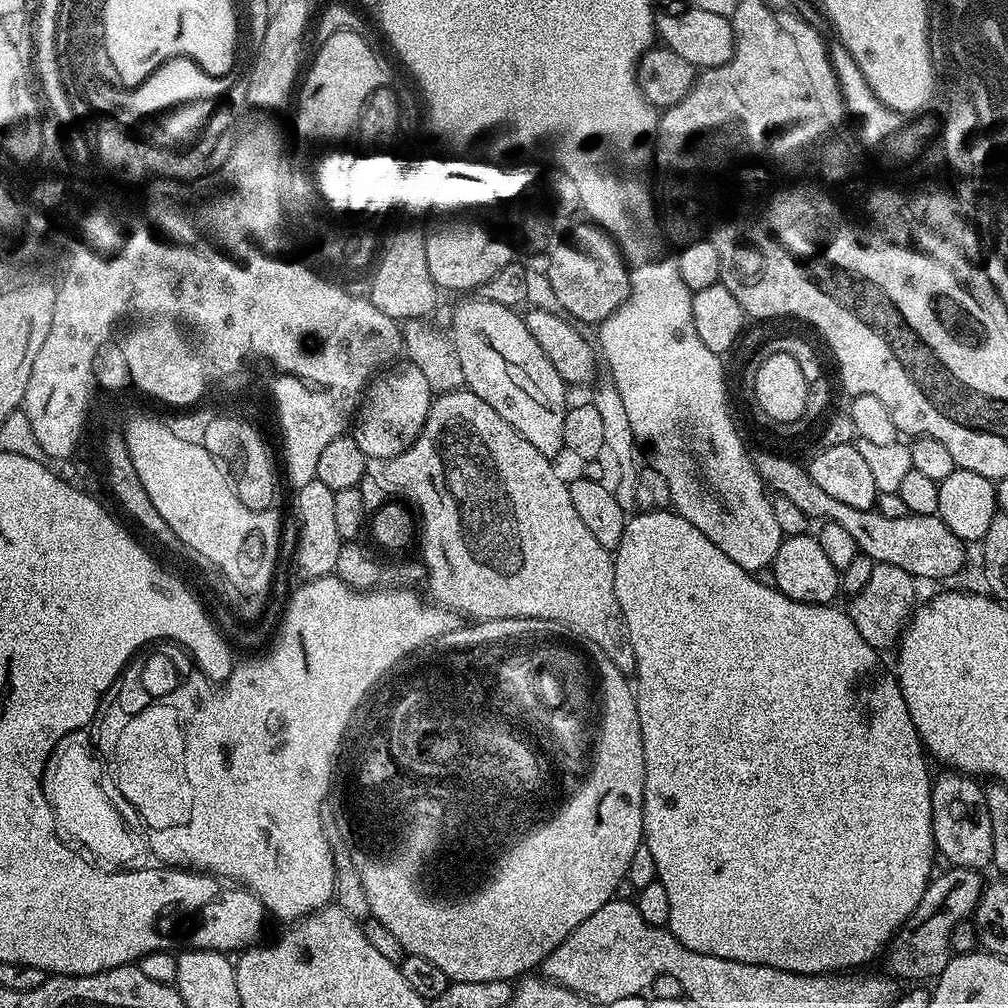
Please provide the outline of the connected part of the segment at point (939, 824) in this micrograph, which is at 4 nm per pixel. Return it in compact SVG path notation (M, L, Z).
M944 770L932 781L932 833L936 839L935 851L940 852L957 868L987 869L992 862L994 842L990 830L990 810L986 810L983 787L973 777L955 770Z

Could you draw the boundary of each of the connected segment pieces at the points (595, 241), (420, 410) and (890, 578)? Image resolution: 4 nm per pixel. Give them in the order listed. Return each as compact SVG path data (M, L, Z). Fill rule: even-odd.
M583 222L552 252L546 273L561 309L575 321L599 326L622 302L628 300L629 265L619 244L603 228Z
M409 360L399 361L377 373L369 381L357 405L351 435L361 447L364 456L370 460L383 462L396 457L416 440L428 417L433 399L433 390L418 366Z
M876 564L867 586L857 596L851 597L849 604L852 605L847 605L847 614L854 626L858 626L858 634L862 634L872 648L885 650L897 647L900 634L918 604L916 584L917 581L906 570L889 564Z

